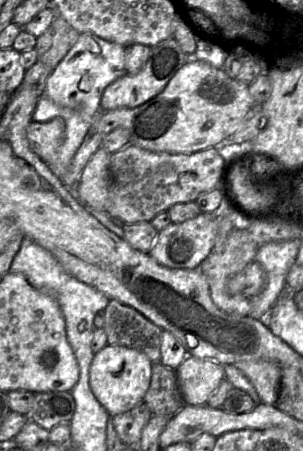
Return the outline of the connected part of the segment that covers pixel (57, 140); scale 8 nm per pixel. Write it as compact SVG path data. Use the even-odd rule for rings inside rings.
M63 119L48 122L31 121L27 127L30 148L51 168L59 165L60 150L65 138Z

